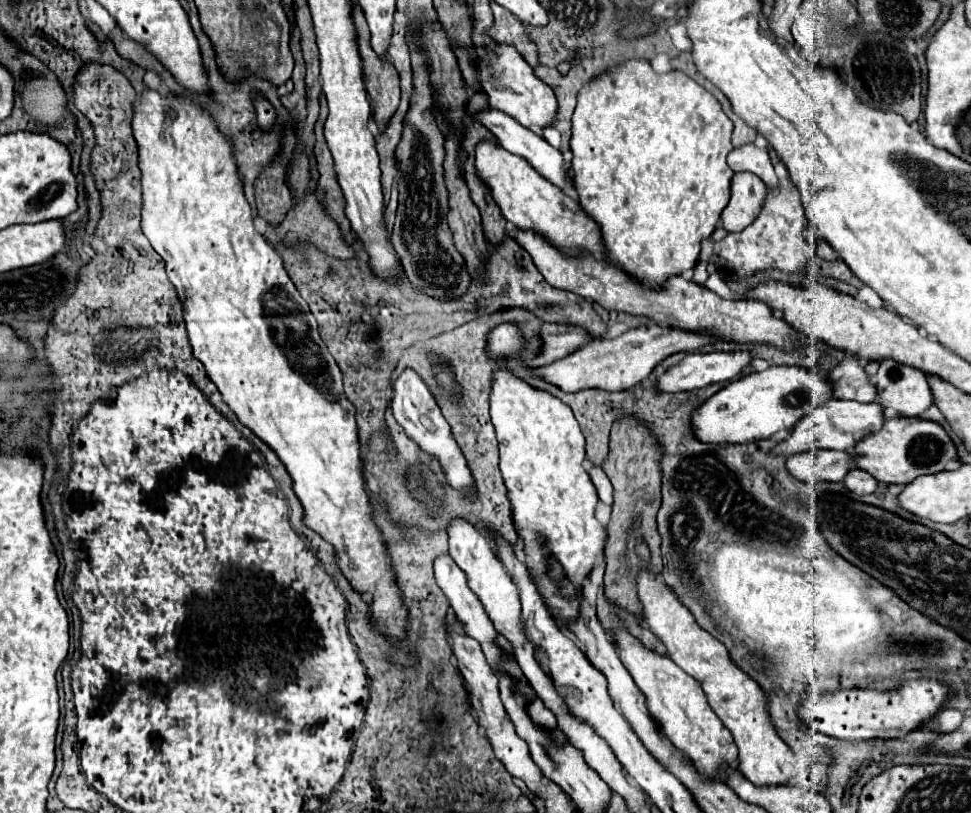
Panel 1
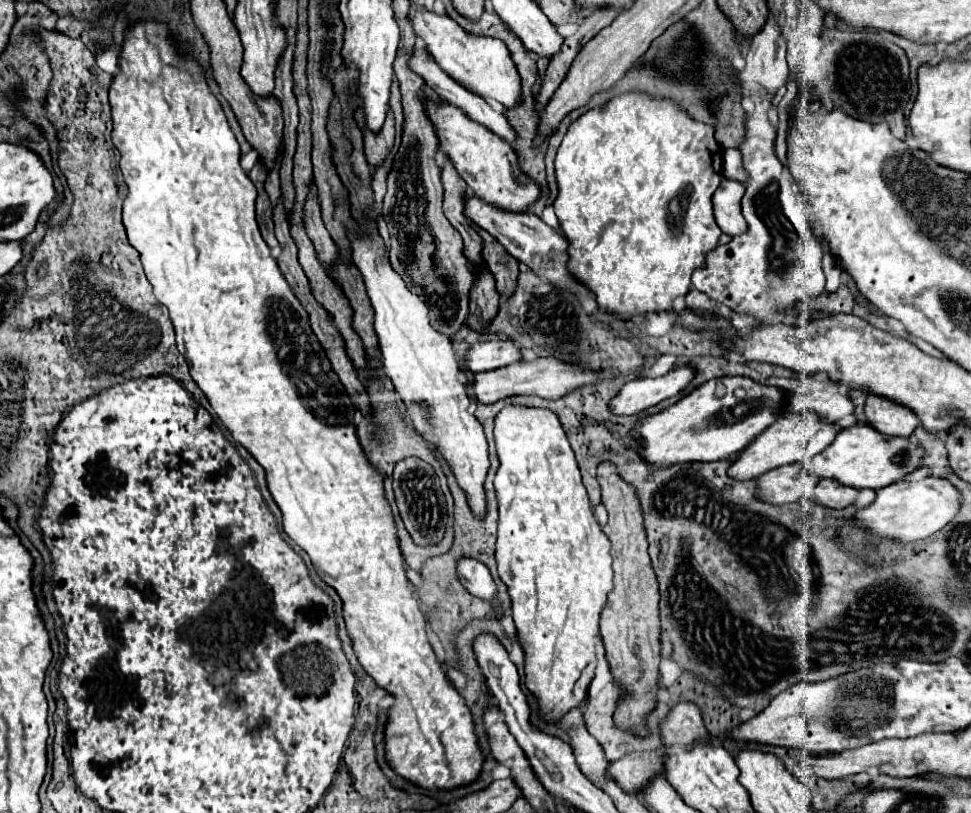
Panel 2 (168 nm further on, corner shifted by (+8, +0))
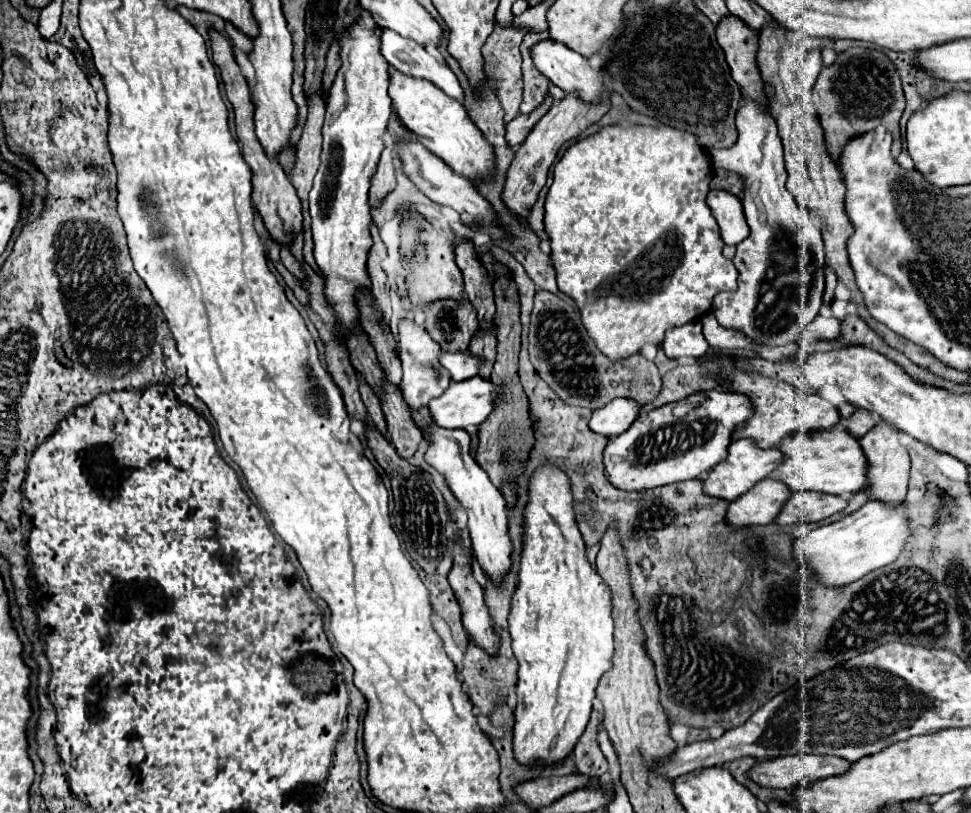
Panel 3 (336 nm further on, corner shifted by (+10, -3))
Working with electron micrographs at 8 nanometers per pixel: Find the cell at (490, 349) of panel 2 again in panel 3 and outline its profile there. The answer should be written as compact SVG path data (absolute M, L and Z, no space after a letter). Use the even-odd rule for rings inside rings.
M441 352L441 366L449 372L449 378L459 382L477 376L481 360L469 352Z

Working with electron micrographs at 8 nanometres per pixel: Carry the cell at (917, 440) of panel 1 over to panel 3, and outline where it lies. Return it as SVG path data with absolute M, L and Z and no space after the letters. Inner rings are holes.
M827 428L825 432L795 432L793 436L785 436L781 444L777 444L777 450L785 456L785 460L769 474L769 478L783 482L793 492L821 492L821 494L835 494L835 496L851 496L861 488L867 488L865 478L865 454L859 446L859 442L849 432L839 432L835 428Z

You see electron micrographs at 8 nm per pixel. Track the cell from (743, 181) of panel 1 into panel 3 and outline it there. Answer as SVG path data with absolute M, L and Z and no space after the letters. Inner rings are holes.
M711 190L707 204L719 224L721 240L729 246L737 246L749 236L749 226L745 222L741 200L725 190Z

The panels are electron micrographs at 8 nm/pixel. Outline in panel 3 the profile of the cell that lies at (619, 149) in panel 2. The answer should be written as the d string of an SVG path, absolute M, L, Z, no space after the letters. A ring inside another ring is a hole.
M607 126L599 130L595 136L585 138L571 146L561 162L553 170L553 184L547 192L545 200L545 232L551 242L551 264L555 268L557 276L557 286L563 294L571 296L577 304L581 322L585 324L589 336L597 344L597 348L609 358L609 360L623 360L633 354L639 354L645 344L653 344L661 348L665 340L665 332L675 326L683 326L687 322L699 320L711 310L713 296L717 292L727 292L727 290L737 290L737 270L731 260L727 260L723 252L723 242L719 236L719 226L713 220L713 214L709 206L705 204L707 192L709 192L709 182L713 178L713 170L705 158L705 150L697 144L697 138L689 132L673 130L673 128L653 128L653 126Z

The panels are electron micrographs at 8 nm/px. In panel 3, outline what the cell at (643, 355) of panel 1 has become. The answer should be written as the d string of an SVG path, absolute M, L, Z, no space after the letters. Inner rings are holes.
M473 376L471 380L451 382L449 388L429 402L431 418L439 428L479 426L493 410L497 386L491 380Z

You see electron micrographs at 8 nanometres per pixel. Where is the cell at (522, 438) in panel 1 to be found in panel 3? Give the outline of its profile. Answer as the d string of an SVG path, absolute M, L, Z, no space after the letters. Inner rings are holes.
M553 464L541 466L529 484L529 504L525 508L525 536L521 552L519 586L509 614L513 652L519 660L517 706L513 726L513 752L521 766L549 766L565 760L577 746L589 722L595 688L603 672L611 668L613 618L609 588L599 572L589 566L587 550L577 530L569 478Z

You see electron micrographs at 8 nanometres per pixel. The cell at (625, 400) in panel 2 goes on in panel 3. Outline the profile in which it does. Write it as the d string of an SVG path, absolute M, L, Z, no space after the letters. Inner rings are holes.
M615 398L609 406L595 410L591 420L589 420L589 428L595 434L613 438L623 434L633 420L639 416L643 408L635 402L635 400L627 400L627 398Z

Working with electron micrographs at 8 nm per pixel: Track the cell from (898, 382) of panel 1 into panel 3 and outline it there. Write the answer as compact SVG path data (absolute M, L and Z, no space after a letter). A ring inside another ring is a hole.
M879 422L871 432L865 434L865 438L859 440L863 454L867 458L869 470L867 470L867 494L871 500L885 500L889 504L903 504L907 494L907 480L909 480L909 454L905 446L899 442L899 432L891 428L889 424Z

